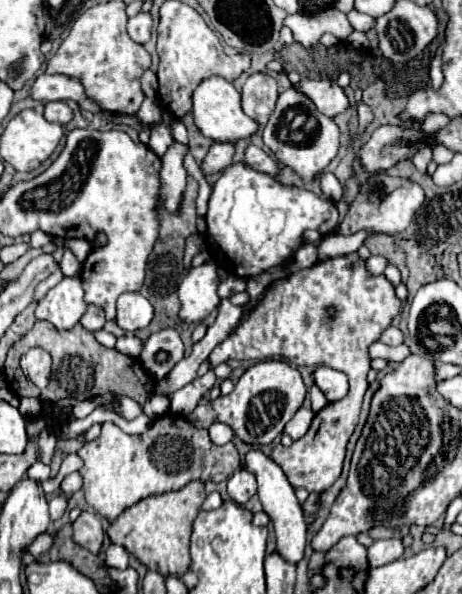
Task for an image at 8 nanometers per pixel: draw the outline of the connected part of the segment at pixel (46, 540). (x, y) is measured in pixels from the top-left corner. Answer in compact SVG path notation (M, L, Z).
M40 533L40 535L26 547L26 553L34 555L34 557L38 559L40 555L46 555L50 547L52 547L52 535L50 535L50 533Z

